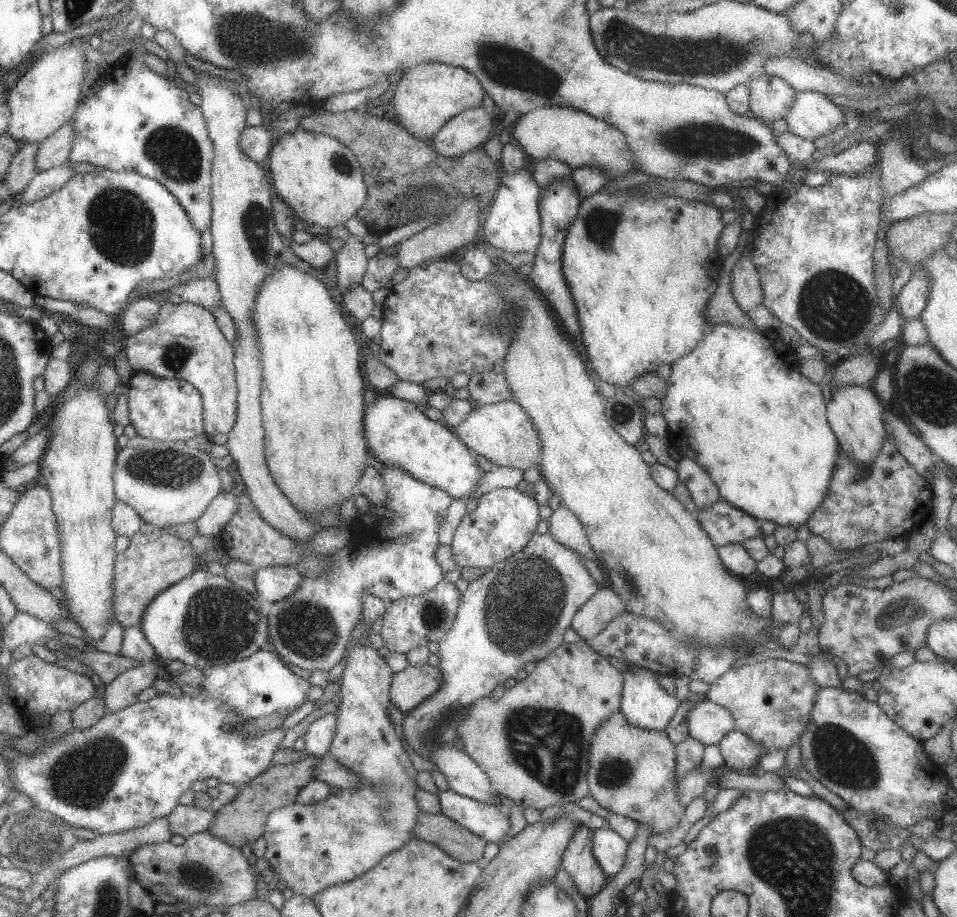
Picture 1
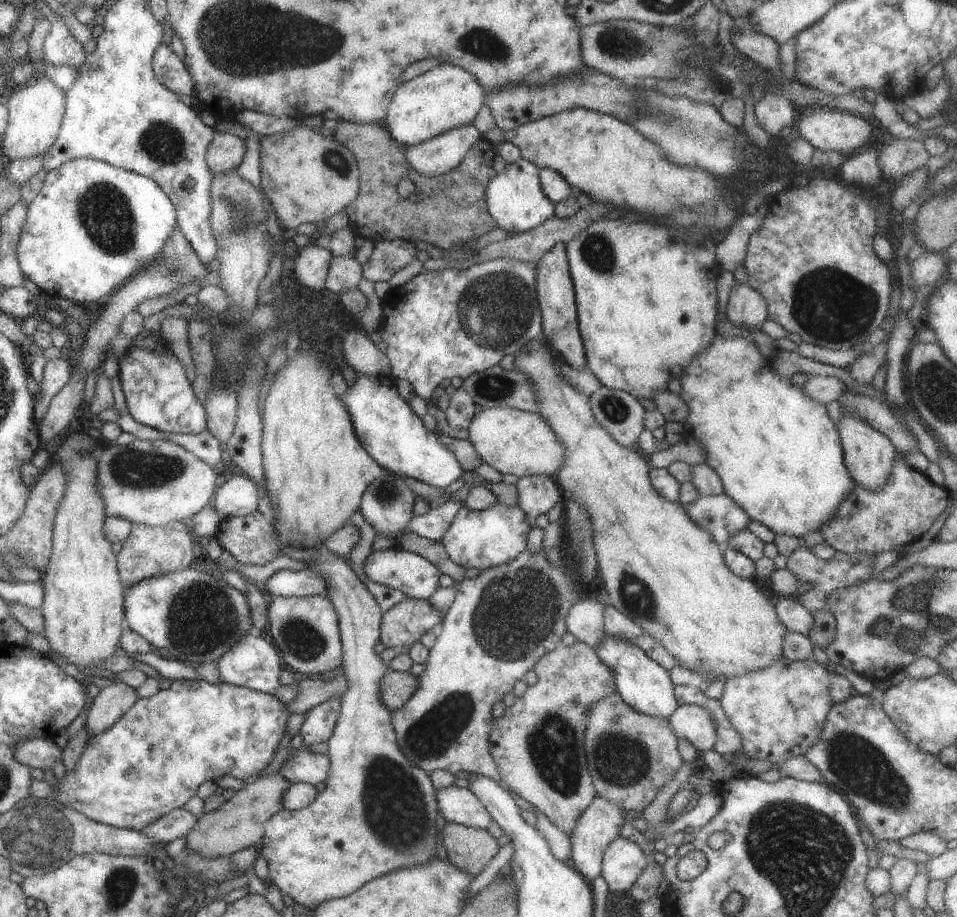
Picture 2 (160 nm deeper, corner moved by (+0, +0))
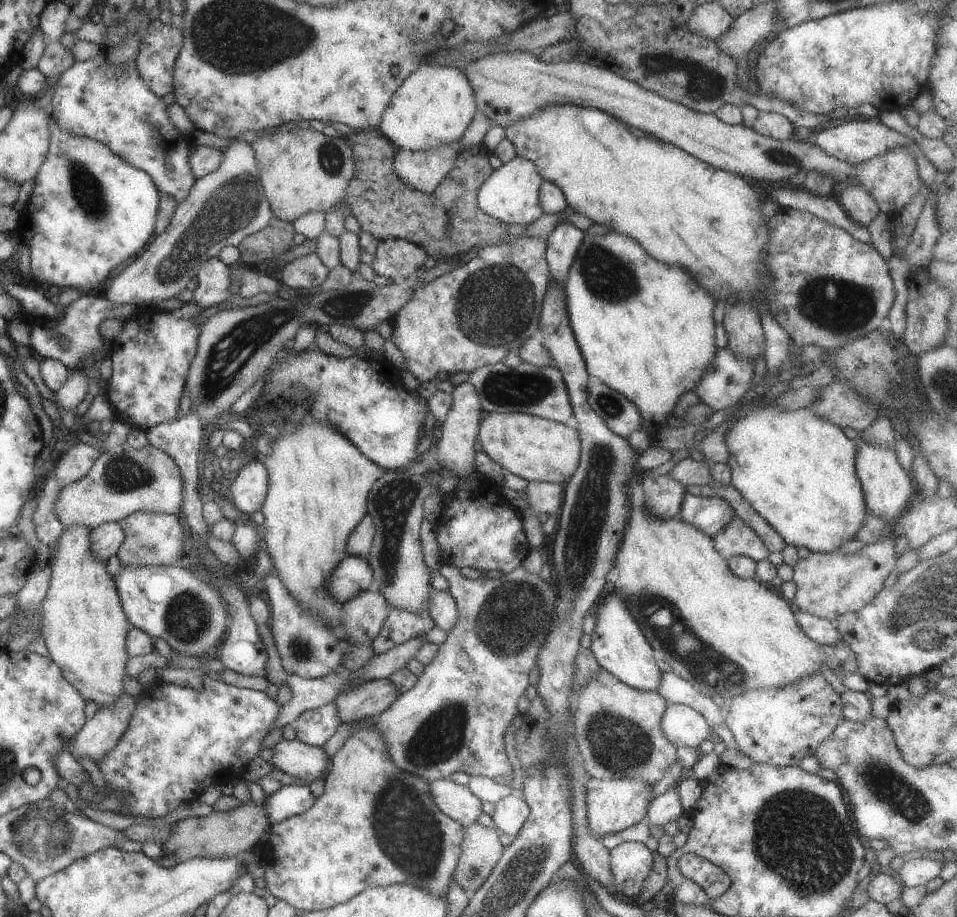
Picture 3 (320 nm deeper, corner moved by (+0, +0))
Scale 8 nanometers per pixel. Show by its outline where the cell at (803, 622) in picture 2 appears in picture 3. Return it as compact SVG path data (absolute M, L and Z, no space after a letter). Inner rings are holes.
M793 607L793 616L801 632L819 646L836 646L842 644L834 622L827 621L811 614L806 614Z

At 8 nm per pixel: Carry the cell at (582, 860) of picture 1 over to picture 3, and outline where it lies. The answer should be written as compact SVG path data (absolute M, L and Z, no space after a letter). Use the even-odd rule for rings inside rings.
M588 778L584 786L586 826L587 830L597 838L621 832L621 830L637 824L639 820L645 817L646 809L652 800L652 787L647 786L645 782L641 782L639 778L629 778L629 780Z

